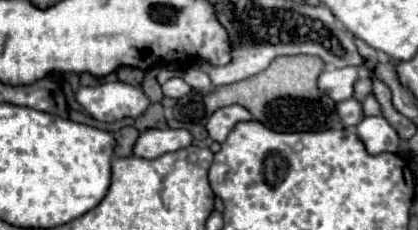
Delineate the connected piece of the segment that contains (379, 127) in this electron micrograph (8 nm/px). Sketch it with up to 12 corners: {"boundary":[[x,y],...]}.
{"boundary":[[382,115],[356,127],[370,155],[402,149],[398,133]]}

